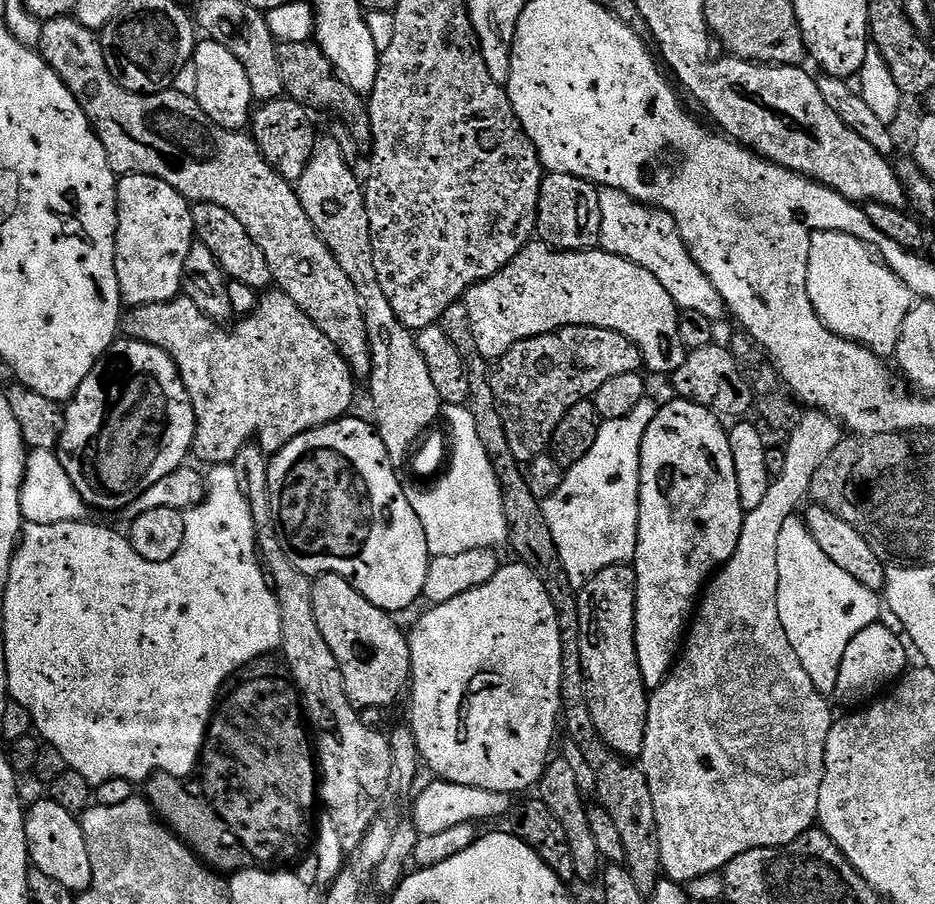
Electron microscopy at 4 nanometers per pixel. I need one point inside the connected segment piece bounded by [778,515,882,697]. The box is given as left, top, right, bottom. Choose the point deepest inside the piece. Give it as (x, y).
(822, 609)

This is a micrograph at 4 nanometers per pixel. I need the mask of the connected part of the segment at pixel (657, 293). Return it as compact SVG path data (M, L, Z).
M529 242L505 268L498 270L498 274L474 285L462 302L466 306L466 314L470 314L471 347L476 347L477 354L485 356L489 362L499 360L526 338L570 326L598 326L602 330L622 334L640 351L643 367L664 378L671 377L678 366L682 366L686 355L680 337L681 309L676 307L674 298L670 298L666 286L662 286L650 270L603 250L562 252L543 242Z

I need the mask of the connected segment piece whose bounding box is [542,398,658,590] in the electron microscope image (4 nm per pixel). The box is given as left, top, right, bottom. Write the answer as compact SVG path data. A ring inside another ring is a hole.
M646 398L626 418L603 421L594 446L582 462L564 473L562 486L543 501L544 517L572 587L579 590L606 566L632 564L640 513L640 447L646 426L654 422L657 401Z

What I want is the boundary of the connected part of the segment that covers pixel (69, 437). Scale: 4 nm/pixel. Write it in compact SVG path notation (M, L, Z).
M120 338L115 344L108 347L101 360L97 360L94 370L90 370L90 374L86 374L82 386L78 386L78 390L72 395L71 400L67 401L64 408L64 429L54 451L62 462L62 470L66 470L66 474L70 474L70 482L74 484L74 490L78 490L80 497L88 503L89 509L96 511L97 508L100 512L116 512L119 508L120 511L127 510L139 496L146 494L146 490L150 490L150 486L154 486L154 482L162 482L162 478L166 478L166 474L181 468L187 461L184 459L192 452L192 439L195 433L196 415L194 406L190 402L190 394L186 394L186 386L180 381L176 364L168 357L168 353L163 348L150 346L141 340Z

